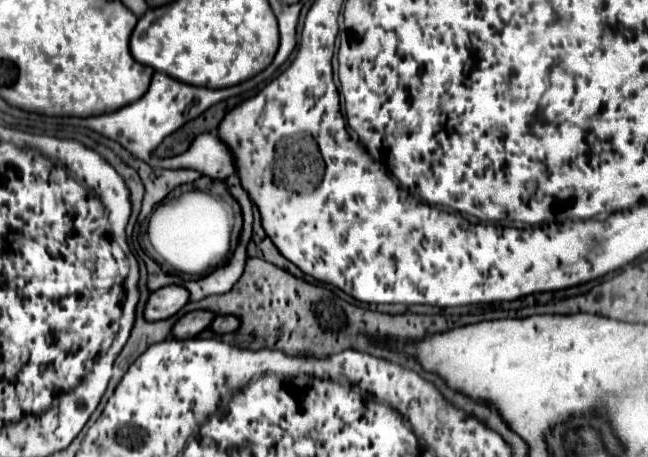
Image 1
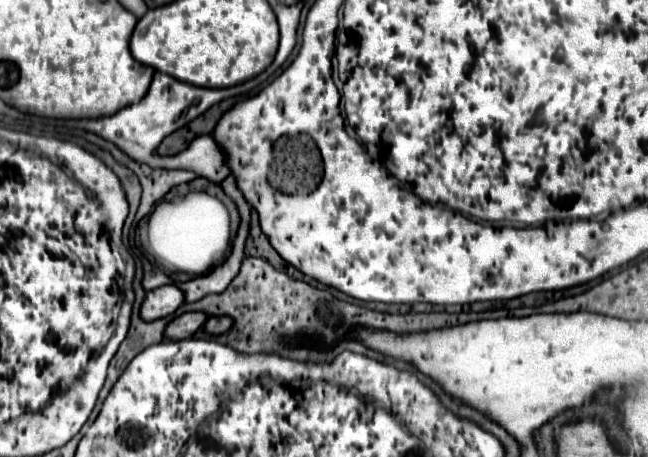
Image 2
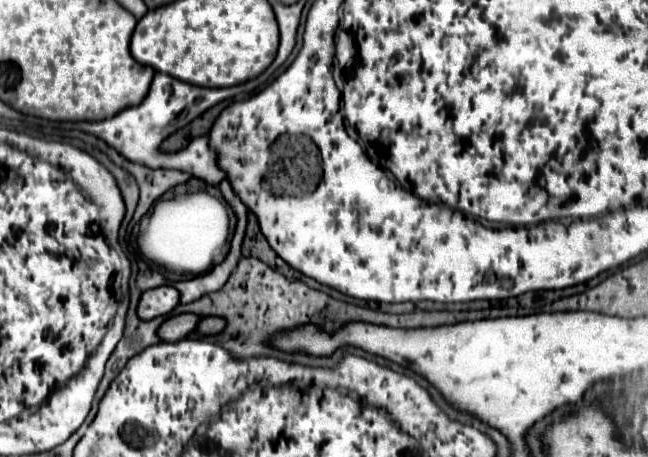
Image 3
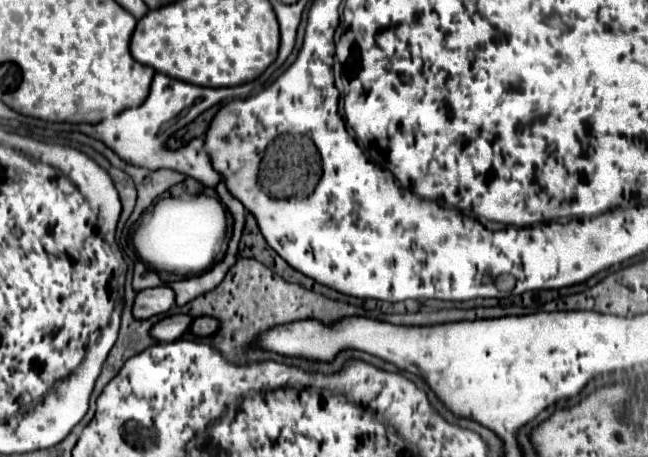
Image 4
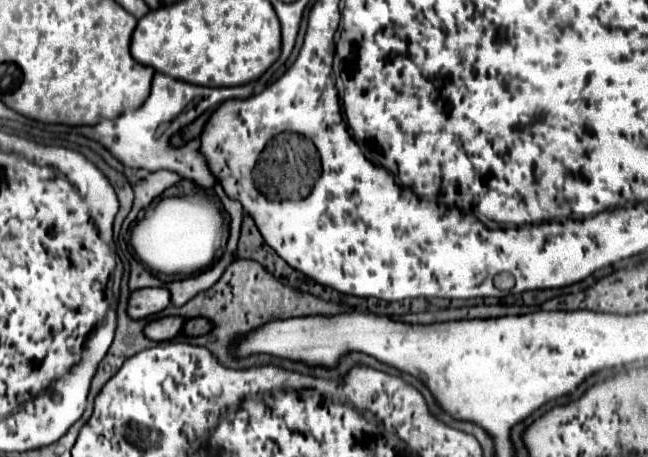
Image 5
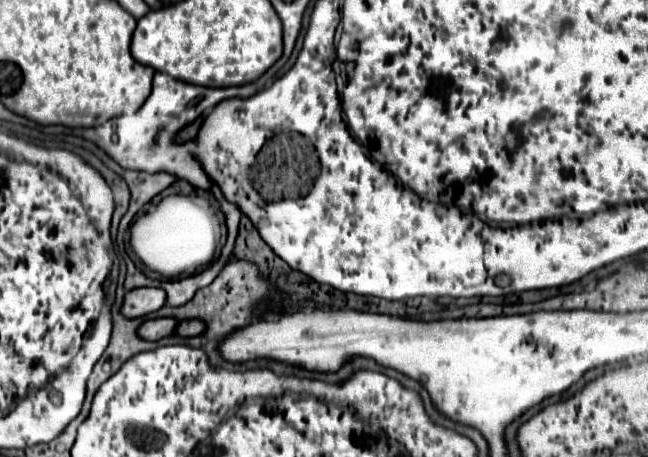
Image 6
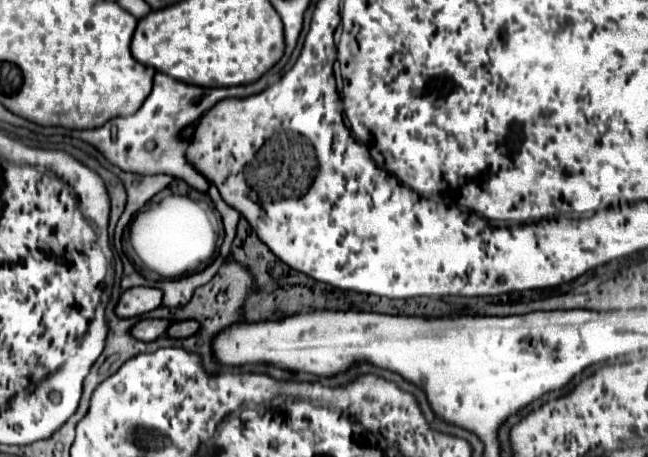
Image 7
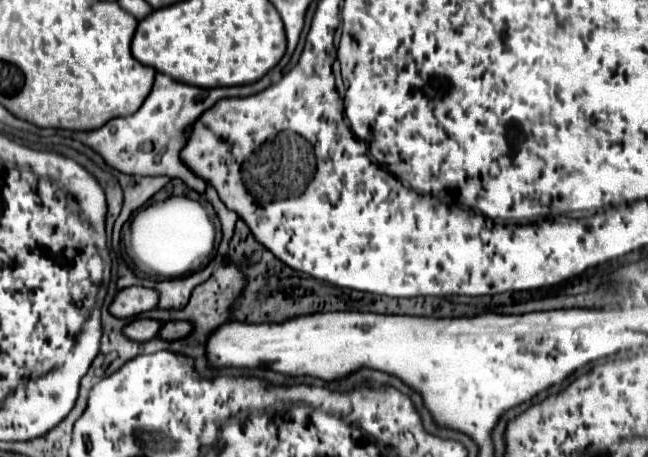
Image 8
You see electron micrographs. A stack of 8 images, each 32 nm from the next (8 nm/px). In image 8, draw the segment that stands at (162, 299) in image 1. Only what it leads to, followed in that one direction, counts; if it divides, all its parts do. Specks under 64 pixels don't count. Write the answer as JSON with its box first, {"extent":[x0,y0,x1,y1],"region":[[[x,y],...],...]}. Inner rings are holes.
{"extent":[108,286,158,318],"region":[[[130,286],[116,292],[112,304],[108,306],[108,312],[116,318],[132,318],[156,308],[156,302],[158,294],[154,290],[142,286]]]}

